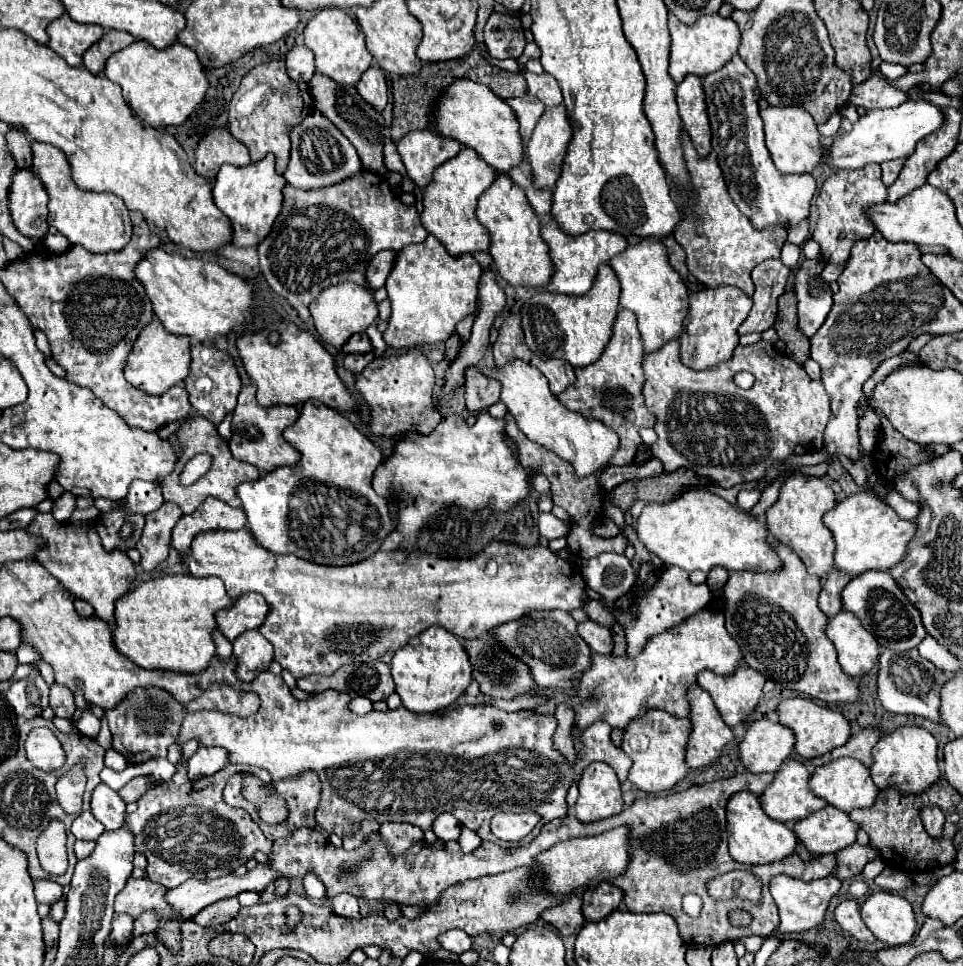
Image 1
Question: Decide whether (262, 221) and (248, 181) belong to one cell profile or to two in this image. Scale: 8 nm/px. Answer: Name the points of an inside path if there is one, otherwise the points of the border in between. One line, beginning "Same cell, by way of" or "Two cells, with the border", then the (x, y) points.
Same cell, by way of (261, 221), (259, 203), (254, 182)

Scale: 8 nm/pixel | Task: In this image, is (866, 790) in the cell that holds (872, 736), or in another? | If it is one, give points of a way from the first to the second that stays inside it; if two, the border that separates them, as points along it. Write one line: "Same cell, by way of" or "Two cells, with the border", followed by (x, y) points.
Two cells, with the border (812, 768), (828, 764), (842, 757), (851, 757), (869, 769)

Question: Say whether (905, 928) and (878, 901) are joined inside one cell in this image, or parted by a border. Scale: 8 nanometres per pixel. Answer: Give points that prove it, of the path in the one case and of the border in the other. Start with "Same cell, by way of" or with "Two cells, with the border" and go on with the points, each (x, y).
Same cell, by way of (906, 920)

